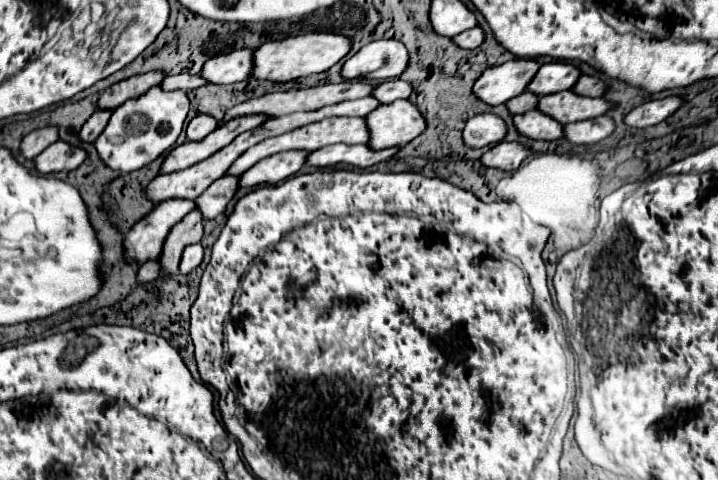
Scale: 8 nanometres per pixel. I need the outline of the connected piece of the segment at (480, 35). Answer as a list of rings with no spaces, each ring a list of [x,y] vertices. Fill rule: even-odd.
[[[480,26],[472,28],[472,30],[466,30],[464,34],[458,34],[454,36],[454,42],[460,46],[460,48],[478,48],[482,42],[484,42],[484,30]]]

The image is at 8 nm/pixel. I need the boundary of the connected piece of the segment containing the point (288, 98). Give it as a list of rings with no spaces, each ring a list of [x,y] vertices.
[[[344,80],[340,84],[324,84],[324,86],[312,86],[312,88],[302,88],[302,90],[288,90],[288,92],[272,92],[272,94],[264,94],[260,98],[252,98],[248,102],[242,102],[234,108],[230,108],[224,116],[224,122],[228,122],[234,116],[246,116],[246,114],[268,114],[268,116],[284,116],[284,114],[292,114],[292,112],[300,112],[300,110],[318,110],[322,106],[328,104],[338,104],[344,100],[356,100],[356,98],[364,98],[370,96],[374,90],[372,84],[366,82],[358,82],[358,80]]]

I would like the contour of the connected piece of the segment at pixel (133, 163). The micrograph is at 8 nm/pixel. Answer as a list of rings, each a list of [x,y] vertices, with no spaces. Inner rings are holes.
[[[152,86],[142,96],[126,100],[122,106],[118,106],[112,112],[108,126],[98,136],[94,146],[100,158],[104,160],[104,164],[110,166],[112,170],[122,174],[140,170],[152,164],[152,160],[160,158],[164,152],[168,152],[176,144],[182,132],[188,108],[190,108],[190,102],[184,90],[168,92],[168,90],[160,90],[160,86]]]

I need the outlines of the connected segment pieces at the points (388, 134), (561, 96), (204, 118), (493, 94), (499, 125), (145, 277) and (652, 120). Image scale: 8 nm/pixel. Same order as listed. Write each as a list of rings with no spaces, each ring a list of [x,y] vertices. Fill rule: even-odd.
[[[408,100],[384,104],[366,116],[370,130],[370,146],[376,150],[404,146],[426,130],[426,122]]]
[[[564,90],[564,92],[542,96],[538,108],[544,114],[556,118],[558,122],[570,124],[570,122],[590,120],[606,114],[608,102],[604,102],[604,98],[584,98],[572,90]]]
[[[200,114],[190,120],[190,124],[186,128],[186,136],[188,136],[188,140],[202,140],[216,128],[218,128],[216,118],[208,118],[208,114]]]
[[[518,58],[500,66],[492,66],[476,80],[474,92],[482,102],[492,106],[508,102],[528,88],[528,82],[532,82],[540,66],[540,60],[530,58]]]
[[[476,114],[464,126],[464,142],[470,148],[484,148],[504,140],[508,128],[496,114]]]
[[[152,260],[152,262],[144,262],[138,270],[138,276],[142,282],[150,282],[160,278],[160,260]]]
[[[666,96],[666,98],[650,100],[650,102],[644,102],[638,108],[634,108],[624,118],[624,122],[634,128],[646,128],[646,126],[660,124],[662,120],[672,116],[684,102],[686,102],[686,98],[682,98],[682,96]]]

